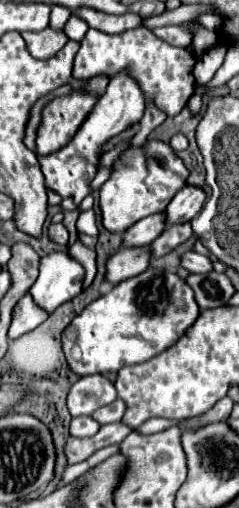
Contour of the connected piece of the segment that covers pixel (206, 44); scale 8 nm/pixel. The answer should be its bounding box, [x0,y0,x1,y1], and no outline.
[186,21,218,53]

